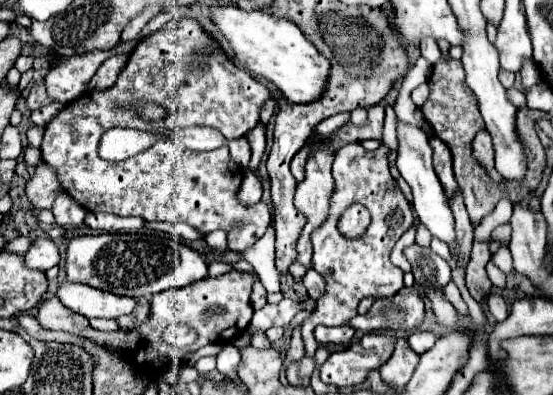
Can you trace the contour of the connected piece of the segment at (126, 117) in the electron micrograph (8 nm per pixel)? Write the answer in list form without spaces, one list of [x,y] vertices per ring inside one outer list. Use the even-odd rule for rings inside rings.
[[[181,18],[179,22],[173,22],[173,24],[169,24],[169,26],[165,26],[165,28],[157,30],[157,32],[153,32],[151,36],[143,38],[143,40],[137,44],[137,48],[133,50],[133,54],[131,54],[127,66],[125,66],[123,72],[119,74],[119,80],[117,80],[117,84],[115,84],[113,88],[103,90],[103,92],[87,92],[87,94],[83,94],[79,100],[67,104],[67,106],[45,126],[45,138],[43,138],[43,146],[41,146],[41,156],[43,156],[43,162],[49,164],[49,166],[57,172],[59,182],[63,184],[65,192],[67,192],[71,198],[75,198],[85,210],[111,212],[111,214],[117,214],[117,216],[139,216],[139,218],[143,218],[143,220],[147,220],[147,222],[185,222],[185,224],[193,226],[193,228],[203,236],[203,240],[205,240],[207,234],[211,234],[211,232],[215,232],[215,230],[229,230],[233,222],[243,222],[243,228],[239,228],[239,230],[229,230],[229,234],[227,234],[227,246],[229,246],[229,250],[243,252],[245,248],[253,246],[253,244],[265,234],[265,230],[267,230],[267,226],[269,226],[269,220],[271,220],[269,210],[267,210],[267,204],[265,204],[265,202],[259,202],[259,204],[255,204],[255,206],[243,206],[243,204],[239,202],[237,190],[239,190],[239,186],[241,186],[241,182],[243,182],[243,174],[245,174],[245,172],[231,160],[229,148],[217,148],[217,150],[209,150],[209,152],[191,150],[191,148],[187,148],[187,146],[181,142],[181,138],[167,138],[167,132],[177,134],[179,130],[183,130],[183,128],[187,128],[187,126],[211,126],[211,128],[217,128],[227,140],[235,140],[235,138],[245,136],[249,130],[253,130],[253,128],[259,124],[261,108],[263,108],[265,102],[271,100],[271,98],[273,98],[273,96],[271,96],[271,90],[265,88],[261,82],[257,82],[249,72],[237,68],[237,66],[227,58],[227,54],[221,50],[219,42],[217,42],[215,38],[211,38],[211,36],[201,28],[201,24],[199,24],[197,20],[193,20],[193,18]],[[139,100],[159,102],[161,106],[165,106],[165,108],[169,110],[169,116],[167,116],[165,120],[161,120],[161,122],[143,122],[141,118],[137,118],[137,114],[133,114],[135,110],[131,108],[131,104],[133,104],[133,102],[139,102]],[[115,126],[119,126],[119,128],[135,128],[135,130],[145,130],[145,132],[155,132],[155,134],[159,136],[159,140],[157,140],[151,148],[147,148],[147,150],[143,150],[143,152],[139,152],[139,154],[135,154],[135,156],[131,156],[131,158],[127,158],[127,160],[121,160],[121,162],[105,162],[105,160],[99,158],[99,152],[97,152],[99,140],[101,140],[103,132],[107,132],[109,128],[115,128]]]

